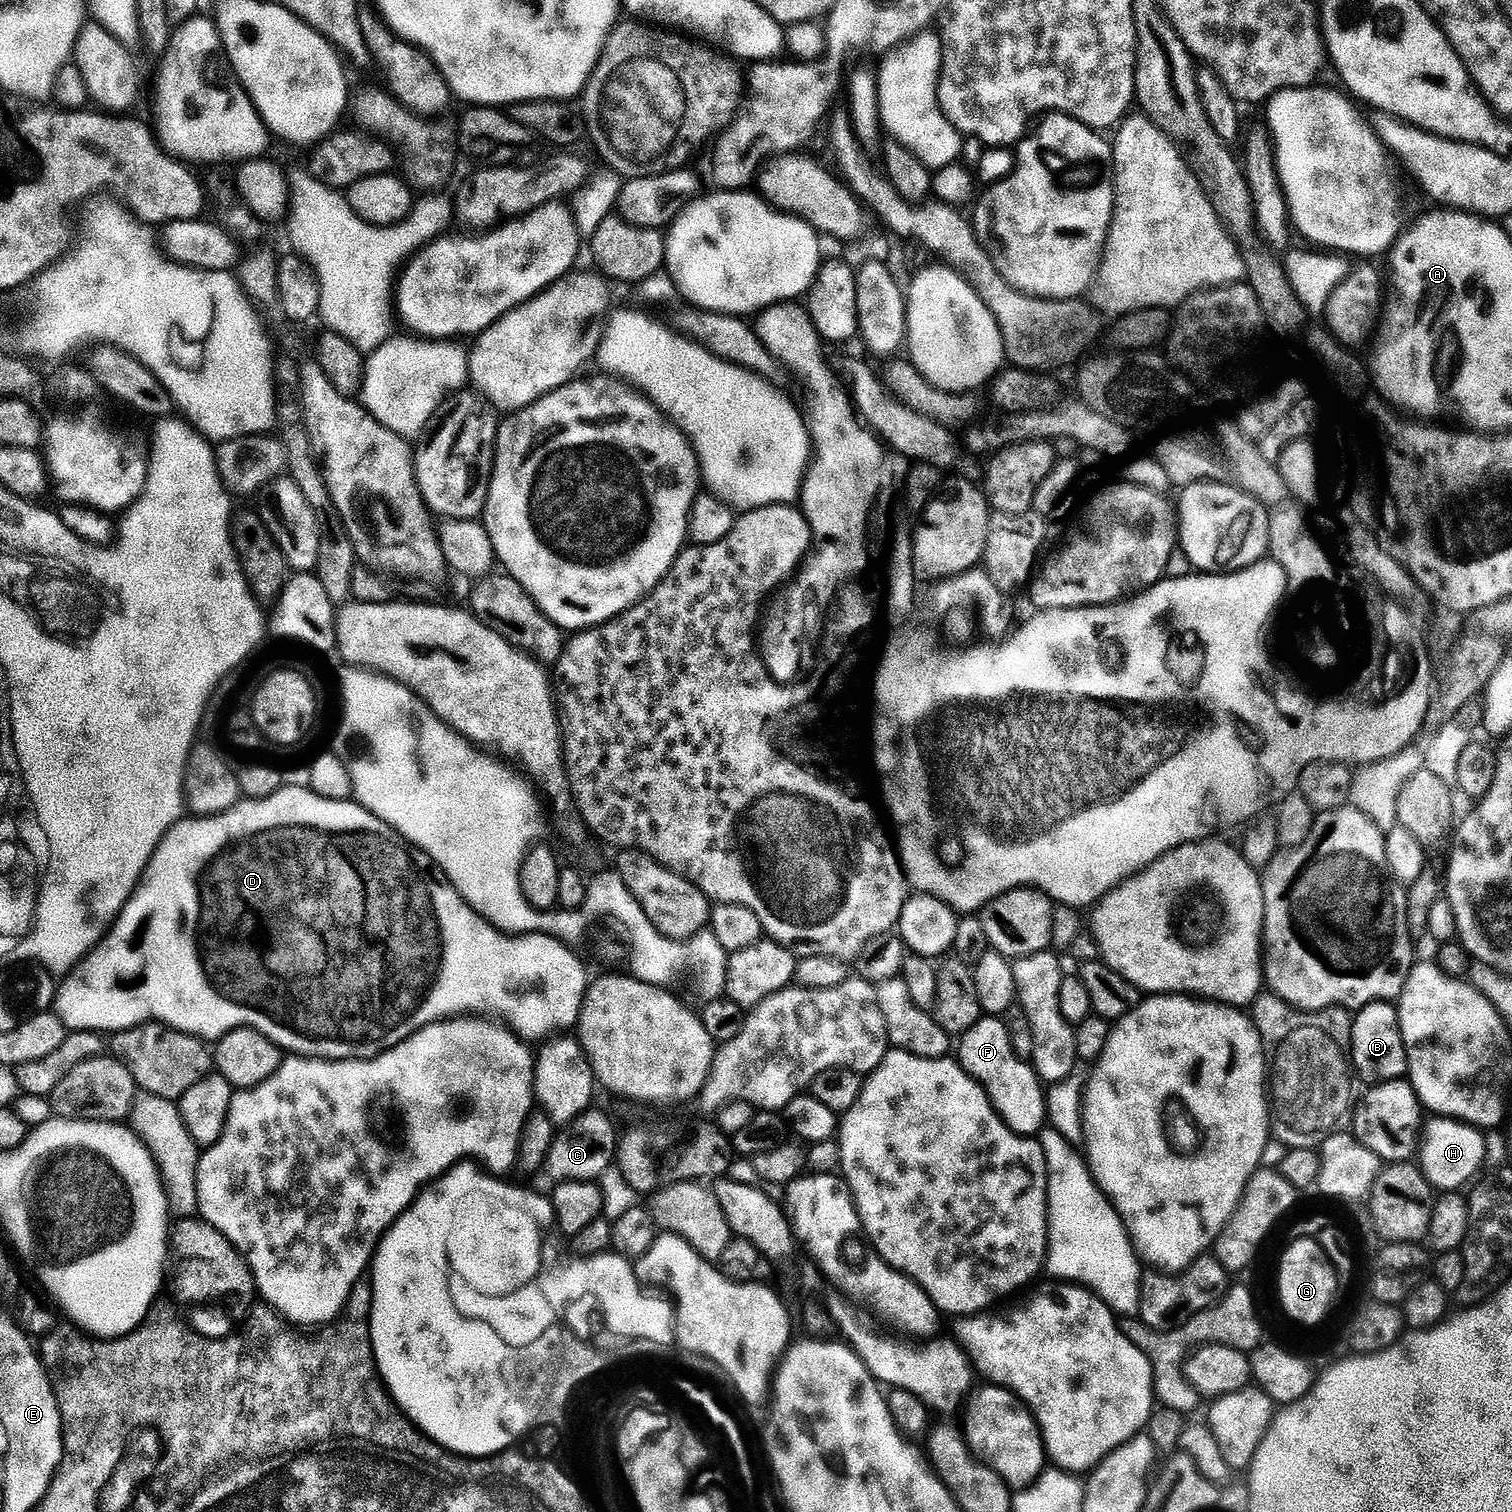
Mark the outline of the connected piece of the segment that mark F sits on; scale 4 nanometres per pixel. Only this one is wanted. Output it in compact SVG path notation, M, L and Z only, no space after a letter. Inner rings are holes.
M982 1018L974 1026L970 1026L970 1030L959 1037L958 1059L966 1074L970 1074L982 1086L994 1110L1004 1119L1004 1125L1019 1136L1032 1138L1040 1134L1036 1132L1046 1128L1046 1088L1031 1063L1015 1054L1009 1025L1004 1025L1003 1022L1000 1018Z

